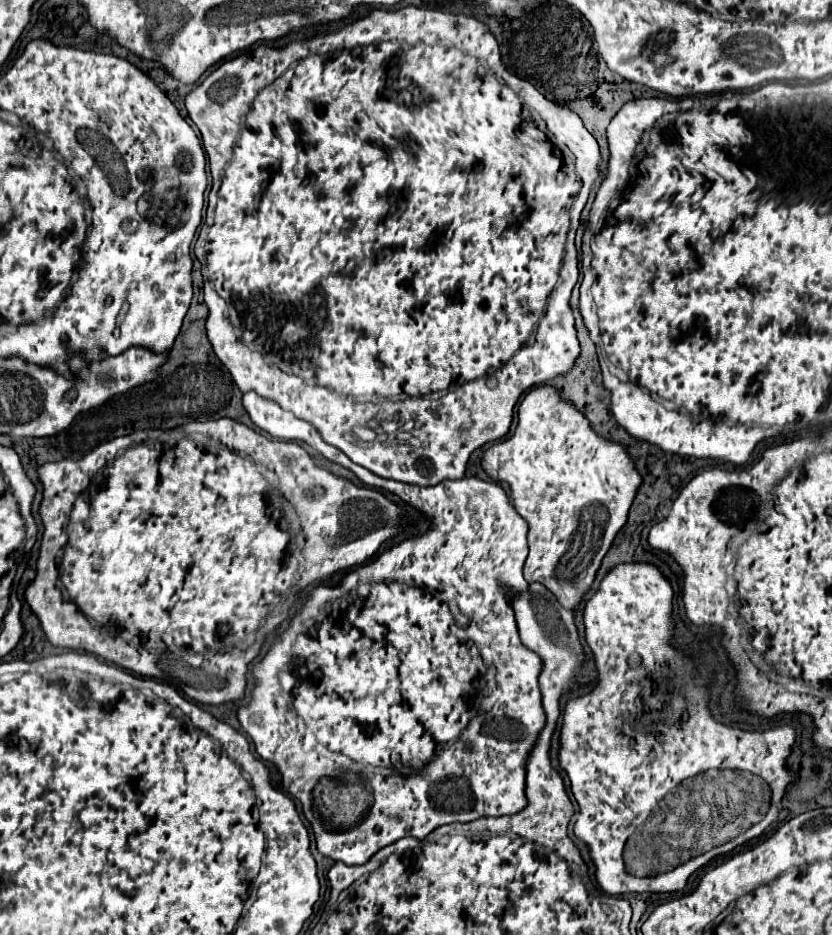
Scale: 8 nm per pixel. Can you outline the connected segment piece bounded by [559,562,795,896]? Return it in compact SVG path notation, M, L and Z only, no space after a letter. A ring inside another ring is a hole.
M621 562L603 576L597 592L585 602L583 608L585 642L595 656L597 680L593 684L593 690L567 700L559 736L559 764L567 772L571 792L579 804L579 814L573 832L579 840L587 844L589 858L595 864L595 878L603 892L607 892L609 896L629 892L683 890L689 876L697 868L707 864L713 856L729 852L731 848L747 842L749 838L759 836L769 824L773 824L779 814L779 804L795 780L795 774L785 764L795 744L795 728L791 724L775 726L763 732L741 730L717 721L708 707L702 706L700 701L705 695L690 677L688 661L680 659L672 646L676 635L675 622L671 616L671 600L671 582L661 574L655 564ZM648 652L651 652L651 658ZM635 656L639 656L637 662ZM665 663L674 673L673 678L683 681L683 686L674 688L672 692L687 700L689 714L686 710L683 713L685 716L682 715L679 722L671 726L658 726L655 733L647 733L639 730L640 722L636 718L642 712L644 718L650 715L651 722L661 721L657 713L653 712L662 710L665 703L659 701L648 708L644 706L643 700L651 696L657 688L662 692L666 691L665 681L658 675L659 665ZM643 677L646 679L646 686L642 691L638 682L639 678ZM625 711L630 714L626 726L621 718ZM709 768L749 770L751 774L761 776L773 792L771 808L765 818L755 824L755 828L743 832L743 836L737 836L735 840L719 848L695 856L693 860L677 866L667 874L659 874L655 878L637 878L633 874L627 874L621 856L625 840L643 820L647 820L649 812L671 788L675 788L685 778L697 776Z

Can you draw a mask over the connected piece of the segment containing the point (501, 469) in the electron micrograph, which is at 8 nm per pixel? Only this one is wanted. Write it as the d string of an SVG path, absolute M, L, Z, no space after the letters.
M535 386L525 394L519 406L519 424L515 434L501 444L493 444L485 452L483 468L491 478L509 484L511 504L529 526L529 556L523 566L525 580L545 584L565 608L573 610L593 584L601 558L607 554L613 538L627 522L629 506L641 484L641 476L635 470L629 454L621 444L613 444L597 436L587 418L571 404L561 400L555 388Z

